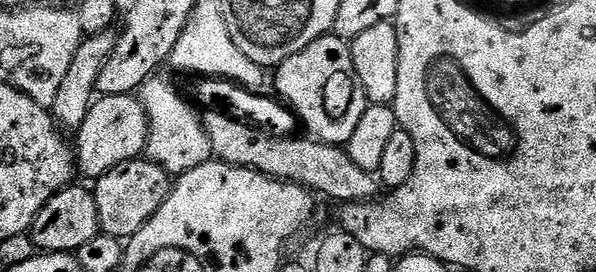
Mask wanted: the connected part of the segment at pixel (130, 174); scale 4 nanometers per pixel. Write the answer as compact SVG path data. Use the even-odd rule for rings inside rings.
M147 158L131 160L101 176L94 184L94 195L98 202L98 222L105 236L130 238L162 206L168 197L169 173Z

